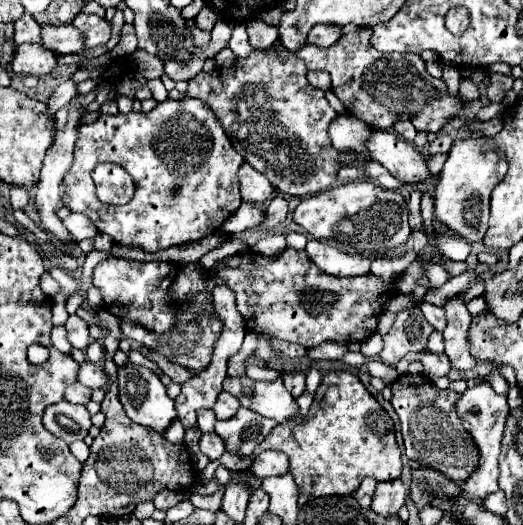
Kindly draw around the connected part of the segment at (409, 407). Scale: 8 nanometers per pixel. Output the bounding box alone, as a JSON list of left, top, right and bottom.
[392,374,480,482]

